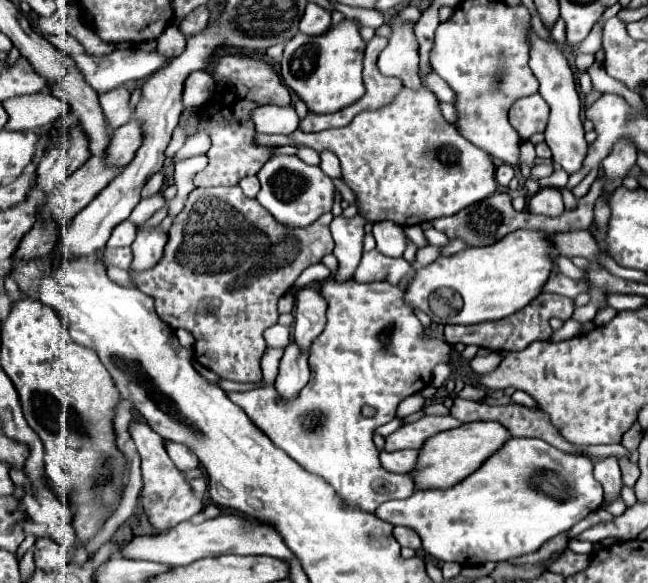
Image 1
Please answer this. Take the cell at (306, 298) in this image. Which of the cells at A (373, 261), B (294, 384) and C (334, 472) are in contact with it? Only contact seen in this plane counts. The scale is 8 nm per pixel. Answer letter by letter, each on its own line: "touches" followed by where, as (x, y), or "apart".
A: apart
B: touches (300, 348)
C: touches (325, 318)

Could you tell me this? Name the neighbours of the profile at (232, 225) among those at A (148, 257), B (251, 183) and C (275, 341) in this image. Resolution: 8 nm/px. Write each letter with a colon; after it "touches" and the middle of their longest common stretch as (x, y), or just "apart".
A: touches (157, 261)
B: touches (244, 193)
C: touches (264, 332)

